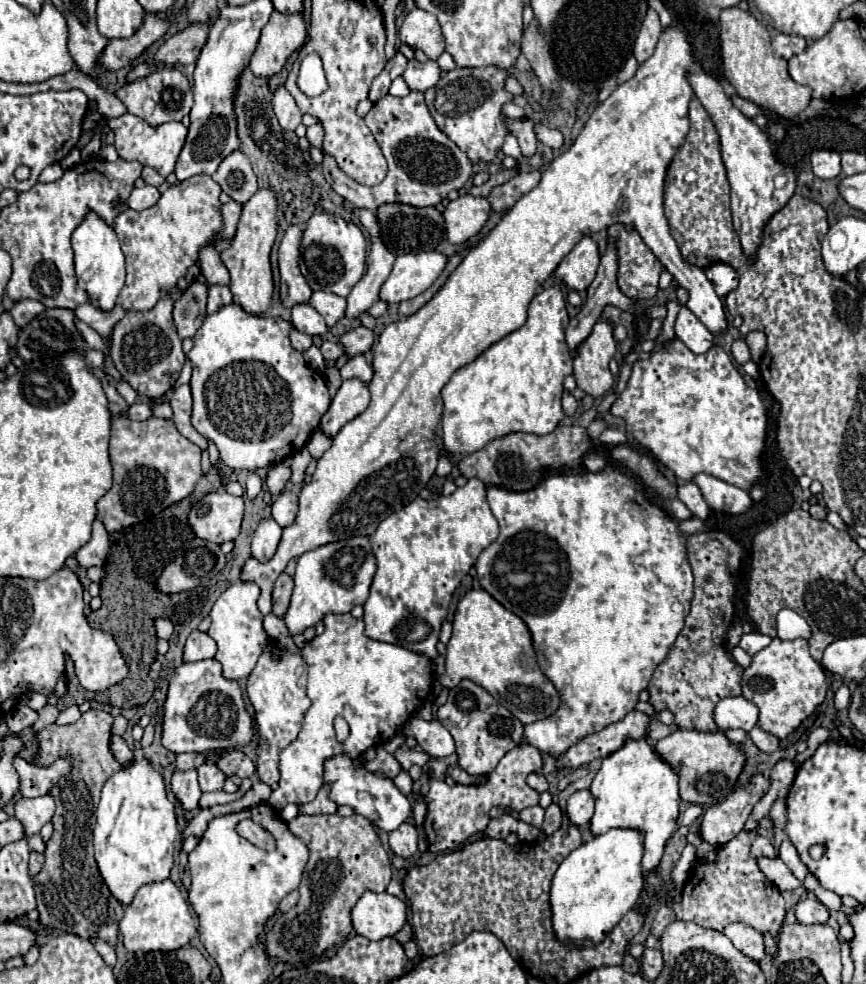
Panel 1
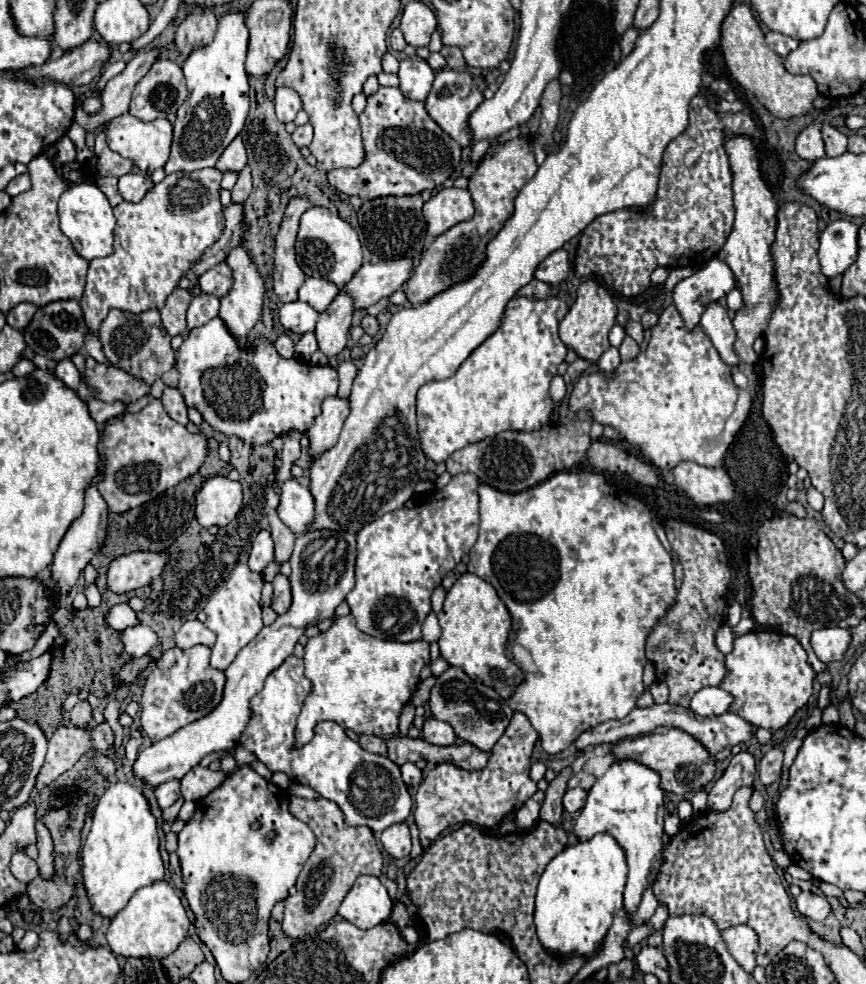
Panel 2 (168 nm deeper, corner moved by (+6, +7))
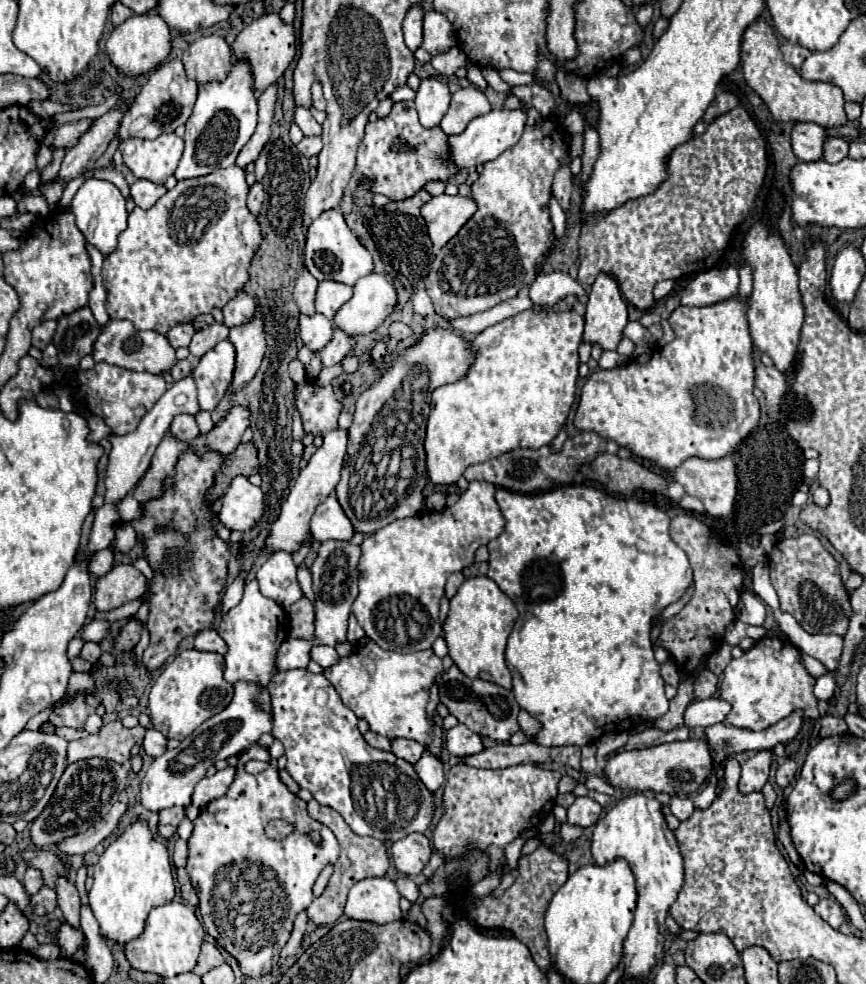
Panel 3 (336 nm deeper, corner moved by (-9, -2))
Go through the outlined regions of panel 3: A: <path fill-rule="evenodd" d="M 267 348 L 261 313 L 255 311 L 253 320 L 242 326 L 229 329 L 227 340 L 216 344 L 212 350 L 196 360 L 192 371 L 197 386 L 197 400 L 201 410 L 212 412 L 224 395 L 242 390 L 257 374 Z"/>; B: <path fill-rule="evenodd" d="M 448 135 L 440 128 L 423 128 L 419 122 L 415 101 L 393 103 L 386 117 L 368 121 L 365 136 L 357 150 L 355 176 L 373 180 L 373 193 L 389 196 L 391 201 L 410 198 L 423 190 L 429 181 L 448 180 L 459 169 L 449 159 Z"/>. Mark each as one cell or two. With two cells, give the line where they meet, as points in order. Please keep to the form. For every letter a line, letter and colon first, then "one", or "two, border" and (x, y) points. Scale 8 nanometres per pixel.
A: two, border (227, 338), (235, 354), (233, 374), (231, 382), (227, 387), (228, 391)
B: one

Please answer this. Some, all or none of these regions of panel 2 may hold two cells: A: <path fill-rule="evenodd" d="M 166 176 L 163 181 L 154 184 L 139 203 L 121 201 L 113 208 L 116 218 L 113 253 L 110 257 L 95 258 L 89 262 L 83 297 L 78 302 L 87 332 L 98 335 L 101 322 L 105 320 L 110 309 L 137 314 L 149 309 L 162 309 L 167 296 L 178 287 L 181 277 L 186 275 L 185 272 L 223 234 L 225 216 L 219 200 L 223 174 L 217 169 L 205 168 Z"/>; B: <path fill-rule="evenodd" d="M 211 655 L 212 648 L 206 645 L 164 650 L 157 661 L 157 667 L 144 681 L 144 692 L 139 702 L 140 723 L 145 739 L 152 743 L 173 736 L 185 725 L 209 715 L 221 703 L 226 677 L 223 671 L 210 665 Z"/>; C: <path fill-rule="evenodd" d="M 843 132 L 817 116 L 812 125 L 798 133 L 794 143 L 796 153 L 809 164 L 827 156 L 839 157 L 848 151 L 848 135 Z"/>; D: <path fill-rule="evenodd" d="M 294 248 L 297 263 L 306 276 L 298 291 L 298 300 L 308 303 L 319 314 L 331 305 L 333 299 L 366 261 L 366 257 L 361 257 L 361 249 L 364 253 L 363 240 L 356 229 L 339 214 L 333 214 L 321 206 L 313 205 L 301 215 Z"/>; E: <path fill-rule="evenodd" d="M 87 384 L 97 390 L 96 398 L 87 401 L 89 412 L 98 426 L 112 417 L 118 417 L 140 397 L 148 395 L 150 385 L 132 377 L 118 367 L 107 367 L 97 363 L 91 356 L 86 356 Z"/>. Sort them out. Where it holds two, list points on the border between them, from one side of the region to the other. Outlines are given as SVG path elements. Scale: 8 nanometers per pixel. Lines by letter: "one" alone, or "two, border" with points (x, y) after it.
A: one
B: one
C: two, border (824, 122), (821, 125), (821, 134), (824, 150), (827, 155)
D: two, border (306, 278), (313, 276), (330, 280), (340, 290)
E: two, border (95, 398), (107, 402), (120, 400), (127, 404)

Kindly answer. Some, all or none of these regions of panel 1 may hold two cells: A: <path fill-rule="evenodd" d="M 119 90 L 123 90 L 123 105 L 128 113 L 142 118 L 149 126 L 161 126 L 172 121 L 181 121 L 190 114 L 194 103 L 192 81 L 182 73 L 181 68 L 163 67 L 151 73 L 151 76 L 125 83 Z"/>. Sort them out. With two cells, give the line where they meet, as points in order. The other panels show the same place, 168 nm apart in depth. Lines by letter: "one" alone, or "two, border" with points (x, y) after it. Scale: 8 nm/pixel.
A: one

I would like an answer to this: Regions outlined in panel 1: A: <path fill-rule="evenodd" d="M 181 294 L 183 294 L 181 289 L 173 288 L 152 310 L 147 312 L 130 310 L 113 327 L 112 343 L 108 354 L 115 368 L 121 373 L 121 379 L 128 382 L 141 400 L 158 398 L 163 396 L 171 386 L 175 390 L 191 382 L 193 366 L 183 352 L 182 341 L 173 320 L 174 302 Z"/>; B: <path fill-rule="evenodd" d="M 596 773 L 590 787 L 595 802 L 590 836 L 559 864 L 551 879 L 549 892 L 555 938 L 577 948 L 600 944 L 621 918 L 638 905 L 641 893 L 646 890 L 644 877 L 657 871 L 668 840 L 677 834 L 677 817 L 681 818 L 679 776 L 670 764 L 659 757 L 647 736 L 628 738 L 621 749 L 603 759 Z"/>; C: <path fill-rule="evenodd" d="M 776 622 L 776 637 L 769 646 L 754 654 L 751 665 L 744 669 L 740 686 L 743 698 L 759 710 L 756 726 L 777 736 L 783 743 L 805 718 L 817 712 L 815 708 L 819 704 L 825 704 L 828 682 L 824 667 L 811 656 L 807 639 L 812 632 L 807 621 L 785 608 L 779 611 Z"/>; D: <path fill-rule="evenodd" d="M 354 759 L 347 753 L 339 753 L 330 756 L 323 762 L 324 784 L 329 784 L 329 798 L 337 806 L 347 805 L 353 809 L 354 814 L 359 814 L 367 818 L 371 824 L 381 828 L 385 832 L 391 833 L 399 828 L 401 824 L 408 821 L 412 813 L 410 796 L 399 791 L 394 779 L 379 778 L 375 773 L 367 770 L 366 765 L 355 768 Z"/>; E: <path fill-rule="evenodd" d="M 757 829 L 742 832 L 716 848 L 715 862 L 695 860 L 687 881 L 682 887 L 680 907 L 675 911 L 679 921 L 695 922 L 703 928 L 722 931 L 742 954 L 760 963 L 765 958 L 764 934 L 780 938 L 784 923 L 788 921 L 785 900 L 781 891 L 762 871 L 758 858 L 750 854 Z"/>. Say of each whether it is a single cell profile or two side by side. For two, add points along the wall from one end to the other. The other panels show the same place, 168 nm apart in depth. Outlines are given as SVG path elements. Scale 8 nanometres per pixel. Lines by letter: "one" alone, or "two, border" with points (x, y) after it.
A: two, border (186, 358), (179, 372), (172, 386)
B: two, border (590, 836), (614, 827), (638, 831), (644, 847), (640, 860), (641, 873), (644, 876)
C: two, border (775, 637), (788, 640), (806, 639)
D: one
E: two, border (721, 930), (728, 923), (740, 921), (763, 934)

